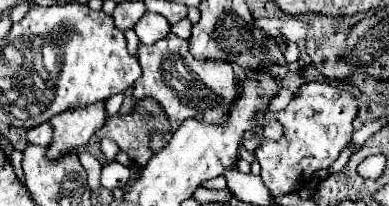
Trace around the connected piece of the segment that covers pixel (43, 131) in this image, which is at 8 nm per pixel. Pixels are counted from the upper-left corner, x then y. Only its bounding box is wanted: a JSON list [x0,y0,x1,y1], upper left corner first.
[25,123,51,147]

